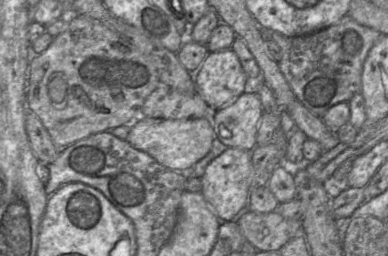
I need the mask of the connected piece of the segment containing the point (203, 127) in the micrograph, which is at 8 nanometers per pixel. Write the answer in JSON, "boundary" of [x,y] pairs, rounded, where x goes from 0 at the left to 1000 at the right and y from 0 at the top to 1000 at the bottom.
{"boundary":[[[546,445],[541,457],[464,469],[356,457],[343,480],[325,484],[338,488],[338,500],[322,547],[348,582],[387,605],[423,652],[448,668],[472,668],[497,652],[503,637],[528,613],[544,586],[554,543],[544,457]]]}

